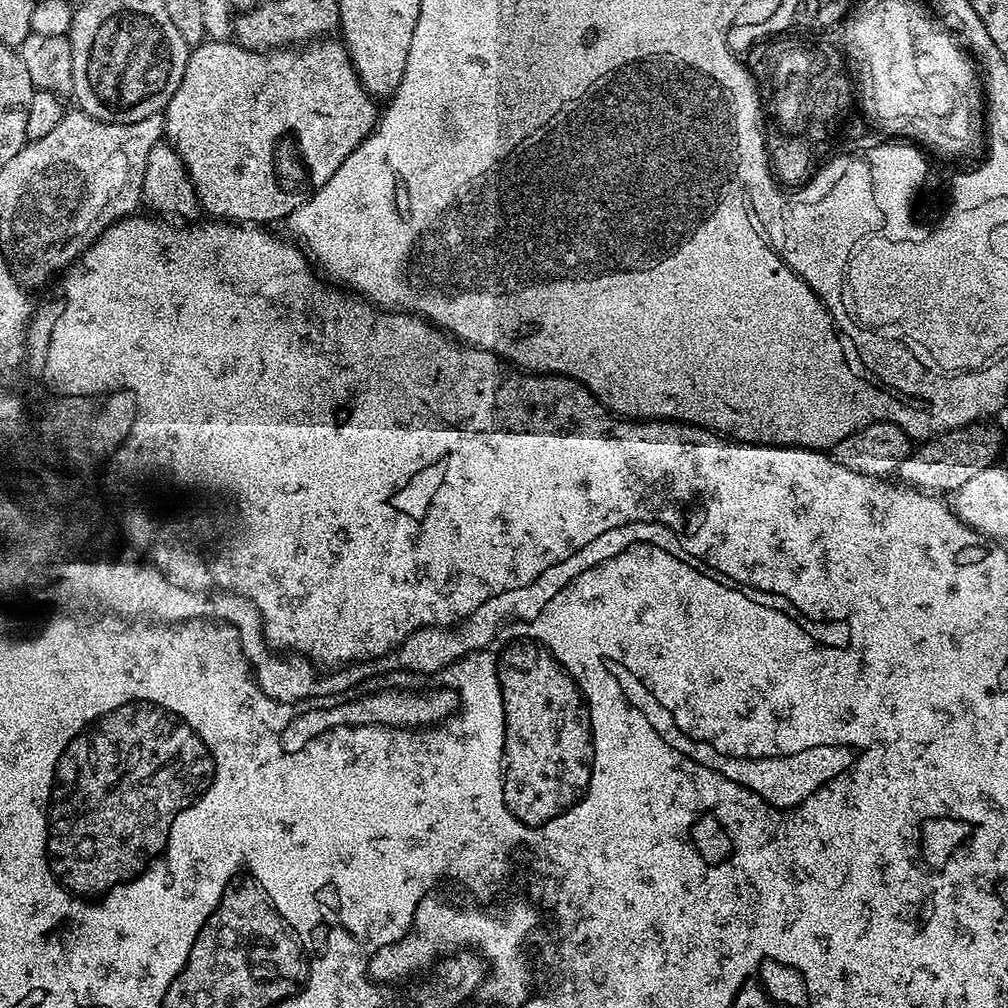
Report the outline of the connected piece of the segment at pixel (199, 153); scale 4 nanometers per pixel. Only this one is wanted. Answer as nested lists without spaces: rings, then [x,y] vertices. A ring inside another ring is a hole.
[[[208,38],[205,39],[204,43],[195,45],[189,51],[188,61],[186,62],[186,74],[182,74],[182,82],[178,82],[178,90],[174,90],[167,108],[162,113],[164,118],[164,135],[167,143],[179,154],[182,162],[185,164],[188,176],[193,182],[199,200],[199,207],[205,213],[208,211],[212,215],[209,217],[215,218],[220,222],[231,222],[233,224],[272,226],[275,220],[283,221],[302,203],[302,196],[299,196],[296,192],[287,192],[278,181],[272,180],[276,176],[275,170],[272,169],[272,147],[283,136],[292,135],[296,139],[296,144],[300,147],[300,156],[304,159],[304,164],[308,167],[309,174],[312,175],[313,185],[319,186],[325,184],[330,178],[330,174],[334,174],[334,170],[338,170],[338,166],[342,166],[342,162],[350,156],[352,151],[371,132],[375,132],[378,123],[377,101],[364,89],[358,74],[352,69],[352,60],[348,57],[347,48],[344,47],[339,39],[332,39],[336,38],[317,38],[305,43],[303,46],[285,46],[271,50],[257,50],[239,42],[233,42],[231,39],[211,40]]]

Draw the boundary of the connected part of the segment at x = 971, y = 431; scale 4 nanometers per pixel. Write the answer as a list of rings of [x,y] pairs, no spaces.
[[[992,422],[968,424],[952,432],[941,432],[921,443],[900,463],[898,476],[910,488],[929,494],[954,494],[974,474],[993,467],[1004,448],[1004,436]]]

